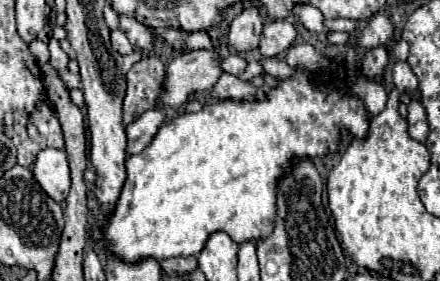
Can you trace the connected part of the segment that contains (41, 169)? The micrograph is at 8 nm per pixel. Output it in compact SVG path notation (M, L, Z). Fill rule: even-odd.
M45 148L39 152L35 164L33 164L33 174L39 186L55 200L63 202L69 194L71 180L69 180L69 166L67 166L67 156L63 150L55 148Z

